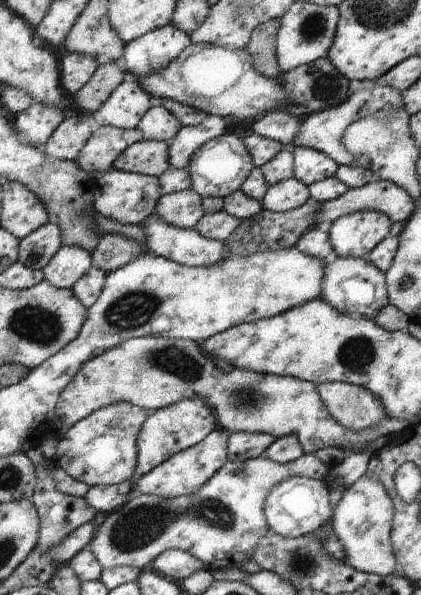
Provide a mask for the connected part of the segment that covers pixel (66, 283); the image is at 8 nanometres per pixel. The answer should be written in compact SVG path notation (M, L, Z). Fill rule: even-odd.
M80 246L60 247L41 270L46 282L59 289L71 289L90 270L91 253Z

